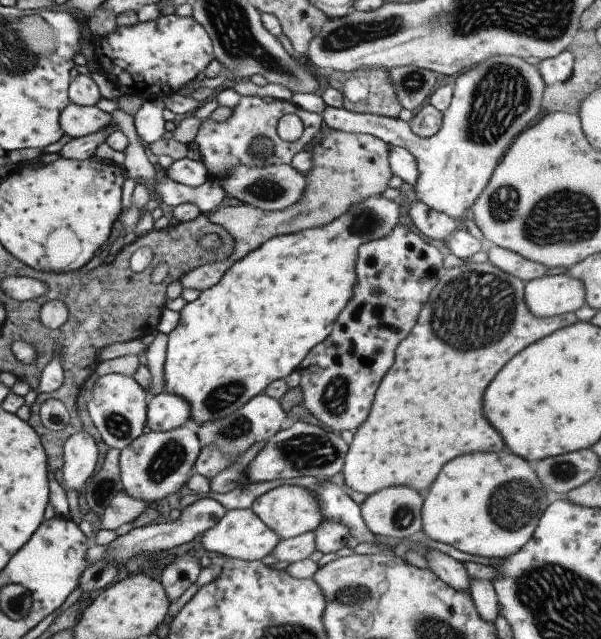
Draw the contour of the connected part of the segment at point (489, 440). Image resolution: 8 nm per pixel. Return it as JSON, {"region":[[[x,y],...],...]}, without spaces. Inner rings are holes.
{"region":[[[488,261],[481,263],[465,263],[461,266],[455,266],[447,269],[444,274],[439,278],[437,285],[433,287],[430,293],[430,298],[427,303],[417,314],[415,325],[411,327],[409,335],[402,339],[395,348],[393,365],[389,367],[389,371],[383,376],[375,390],[369,413],[363,422],[352,433],[352,441],[349,443],[345,457],[343,457],[343,465],[341,466],[341,473],[343,475],[343,486],[350,488],[357,493],[369,495],[376,491],[385,489],[391,486],[407,486],[415,489],[419,493],[424,493],[428,487],[433,483],[435,477],[439,473],[441,466],[447,463],[450,459],[460,456],[461,454],[470,454],[473,452],[501,452],[504,449],[503,439],[499,437],[499,433],[495,428],[491,427],[491,423],[485,419],[483,415],[483,391],[495,374],[507,363],[516,353],[525,349],[529,344],[543,339],[546,335],[553,333],[553,331],[573,325],[577,320],[575,314],[569,312],[555,317],[535,317],[529,311],[523,301],[523,288],[524,282],[520,279],[515,279],[503,271],[499,271],[497,267],[491,265]]]}

